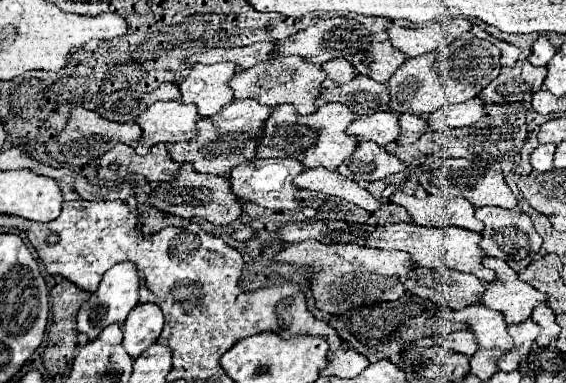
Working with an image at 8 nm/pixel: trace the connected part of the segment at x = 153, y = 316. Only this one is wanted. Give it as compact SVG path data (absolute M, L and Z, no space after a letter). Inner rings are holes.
M153 303L137 305L123 325L123 347L131 359L143 355L161 335L163 313Z

